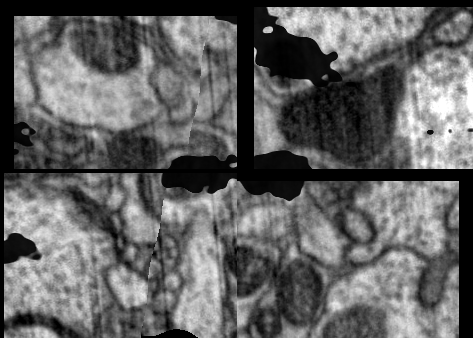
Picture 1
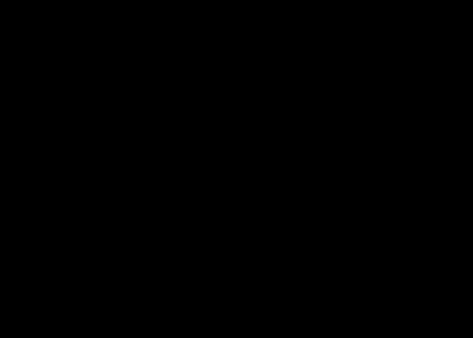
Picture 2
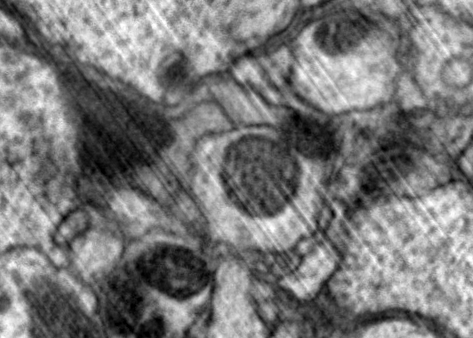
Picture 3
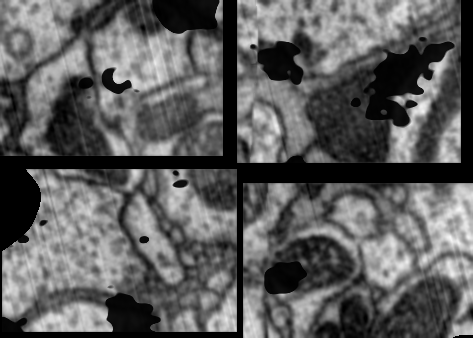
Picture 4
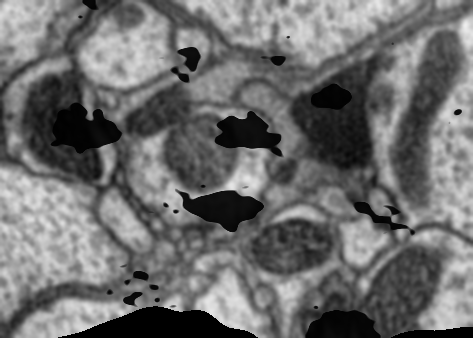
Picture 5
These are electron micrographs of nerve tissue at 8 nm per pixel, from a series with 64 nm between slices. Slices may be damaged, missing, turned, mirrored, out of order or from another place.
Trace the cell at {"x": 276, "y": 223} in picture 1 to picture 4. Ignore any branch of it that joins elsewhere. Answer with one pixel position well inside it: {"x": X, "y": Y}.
{"x": 356, "y": 213}

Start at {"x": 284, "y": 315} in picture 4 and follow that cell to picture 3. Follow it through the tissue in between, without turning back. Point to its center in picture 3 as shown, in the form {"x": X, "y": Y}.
{"x": 197, "y": 333}

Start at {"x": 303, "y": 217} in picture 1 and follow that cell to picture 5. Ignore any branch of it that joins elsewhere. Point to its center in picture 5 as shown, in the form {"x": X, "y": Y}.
{"x": 364, "y": 240}

